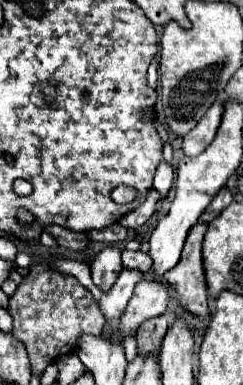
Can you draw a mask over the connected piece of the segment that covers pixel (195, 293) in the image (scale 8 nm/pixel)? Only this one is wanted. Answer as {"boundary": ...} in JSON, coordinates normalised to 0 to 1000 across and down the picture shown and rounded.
{"boundary":[[[856,582],[790,587],[733,691],[675,712],[675,732],[700,732],[724,748],[741,790],[815,821],[856,816],[856,743],[831,675],[831,629],[848,592]]]}

